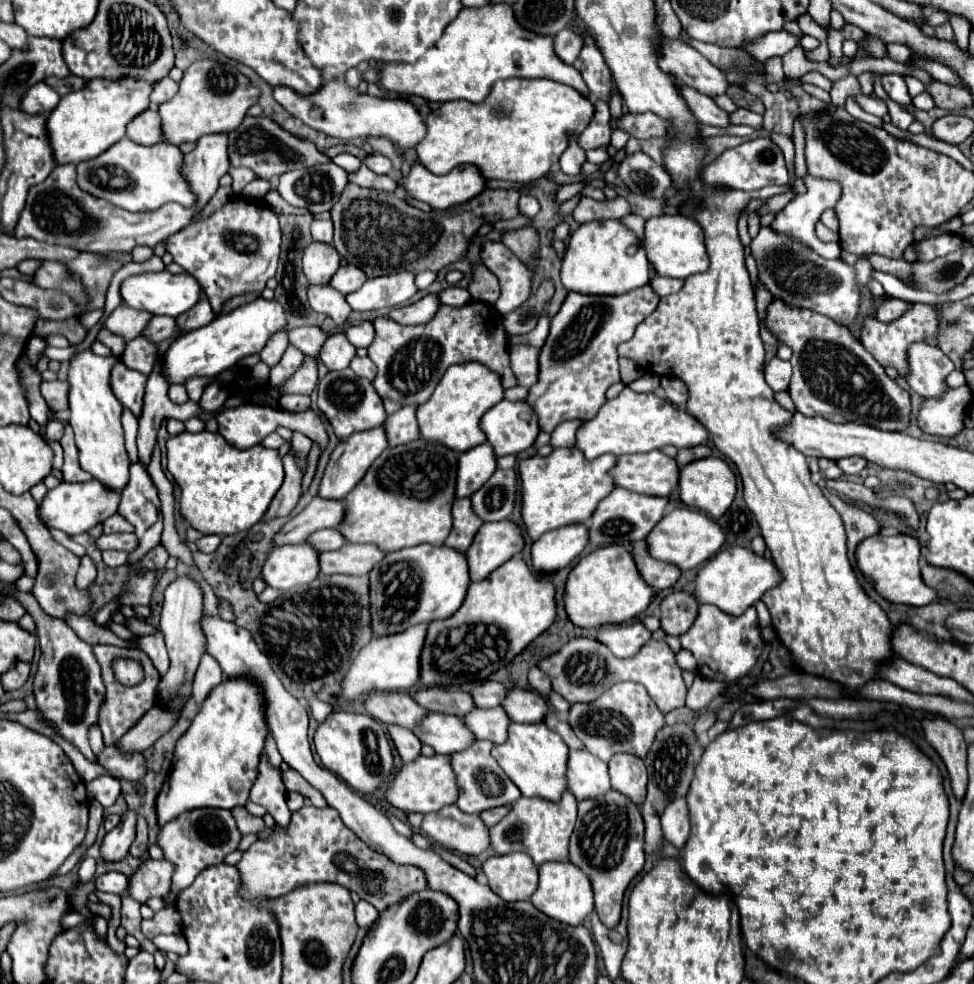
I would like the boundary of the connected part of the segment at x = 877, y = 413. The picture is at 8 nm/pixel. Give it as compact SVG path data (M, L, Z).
M777 299L767 309L767 327L777 333L781 343L793 349L789 395L799 413L807 417L821 415L833 419L833 423L857 421L857 417L861 417L859 421L885 431L897 431L909 425L909 393L885 375L883 367L849 329L837 327L831 319L813 311L785 307L785 303L777 303Z

